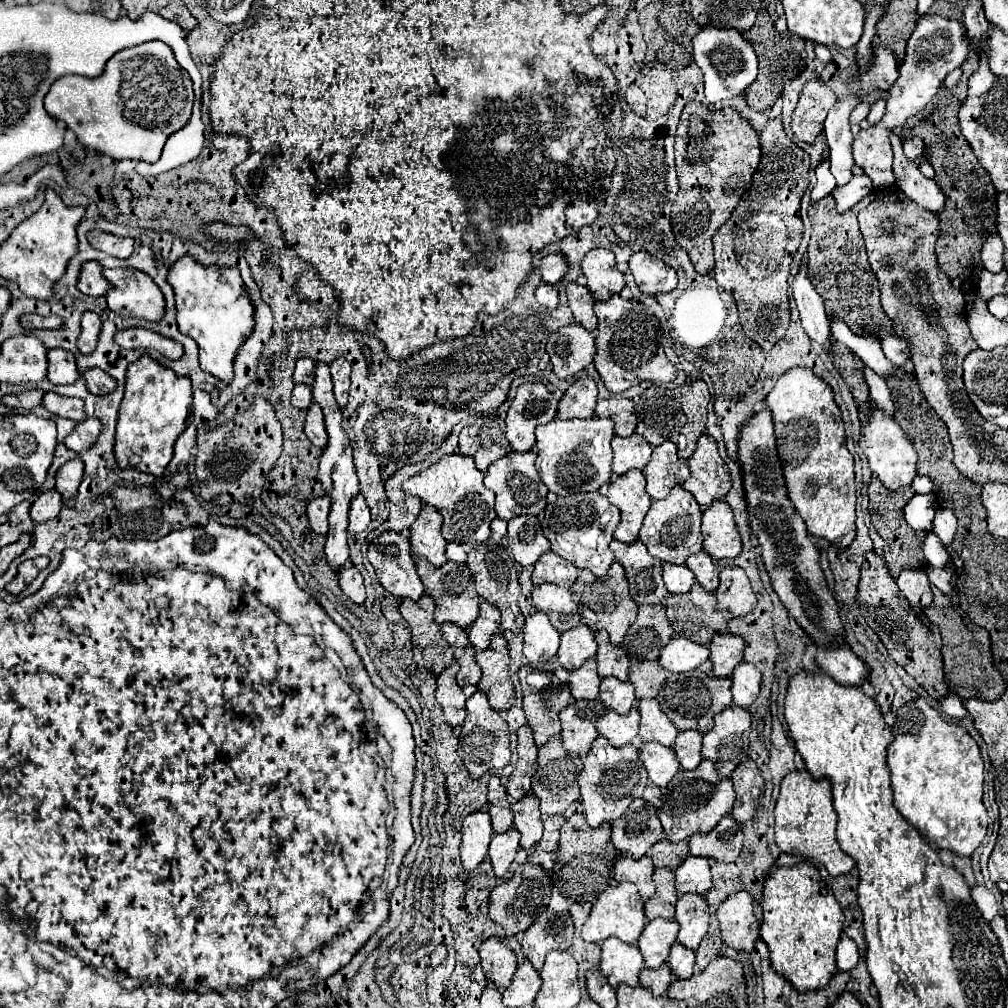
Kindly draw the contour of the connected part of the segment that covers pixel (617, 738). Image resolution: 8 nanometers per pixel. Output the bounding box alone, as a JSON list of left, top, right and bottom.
[597,707,639,747]

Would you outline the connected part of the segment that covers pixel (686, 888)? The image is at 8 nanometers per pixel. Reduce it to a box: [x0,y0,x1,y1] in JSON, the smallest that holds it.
[675,855,711,893]

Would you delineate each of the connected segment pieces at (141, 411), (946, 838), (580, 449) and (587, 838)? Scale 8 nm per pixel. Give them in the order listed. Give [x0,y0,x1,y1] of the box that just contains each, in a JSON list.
[[115,353,193,477],[887,697,987,855],[537,417,615,493],[549,813,617,901]]

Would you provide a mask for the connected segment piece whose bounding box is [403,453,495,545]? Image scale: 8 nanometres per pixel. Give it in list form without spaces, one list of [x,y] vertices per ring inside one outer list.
[[[443,455],[435,465],[423,473],[407,479],[403,489],[409,495],[417,495],[427,505],[433,505],[443,515],[443,537],[455,543],[481,545],[489,539],[489,525],[495,519],[495,495],[483,485],[483,473],[475,467],[475,461],[467,455]]]

